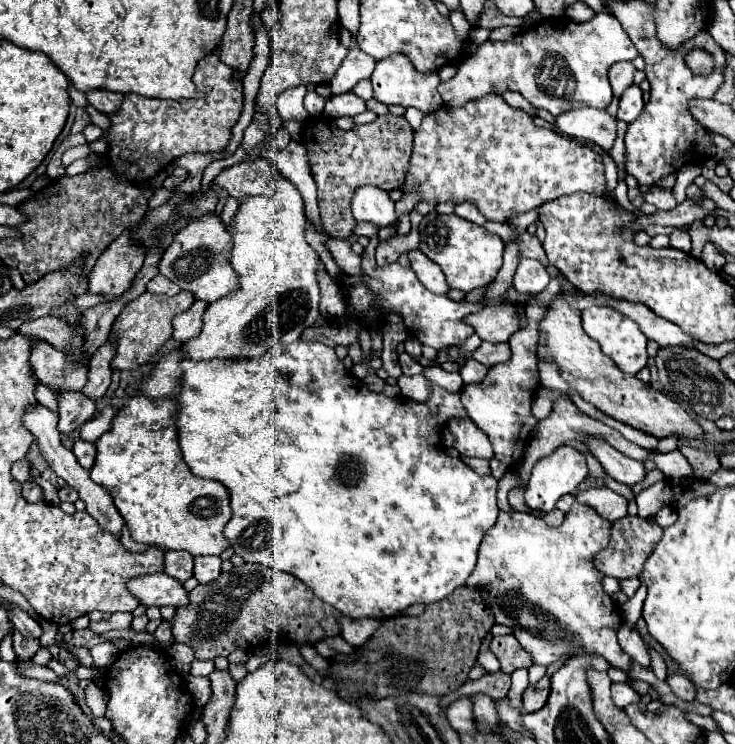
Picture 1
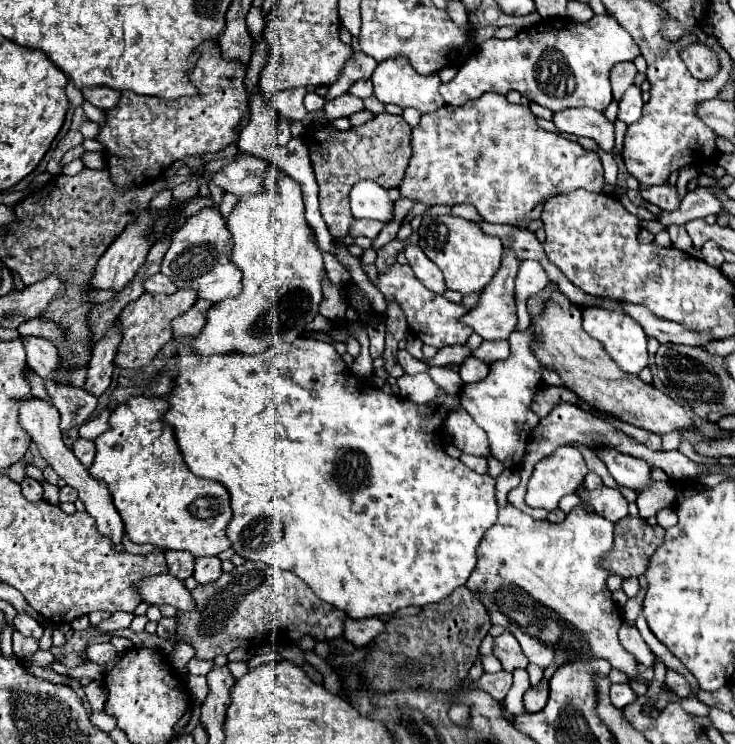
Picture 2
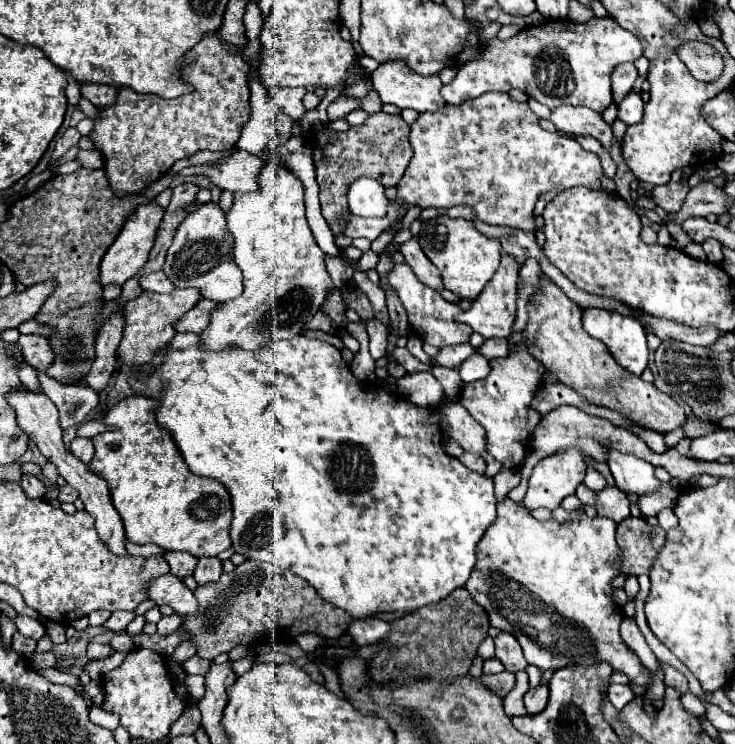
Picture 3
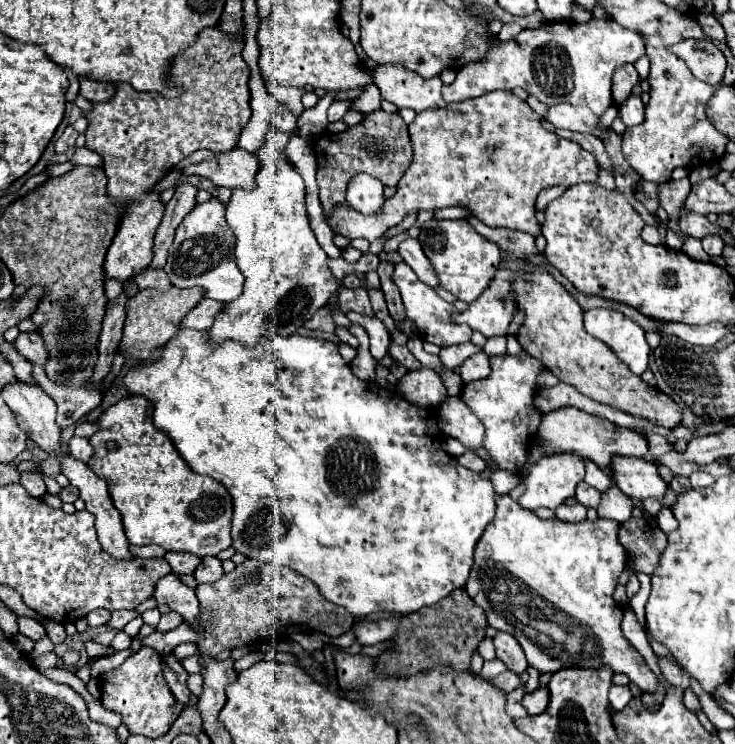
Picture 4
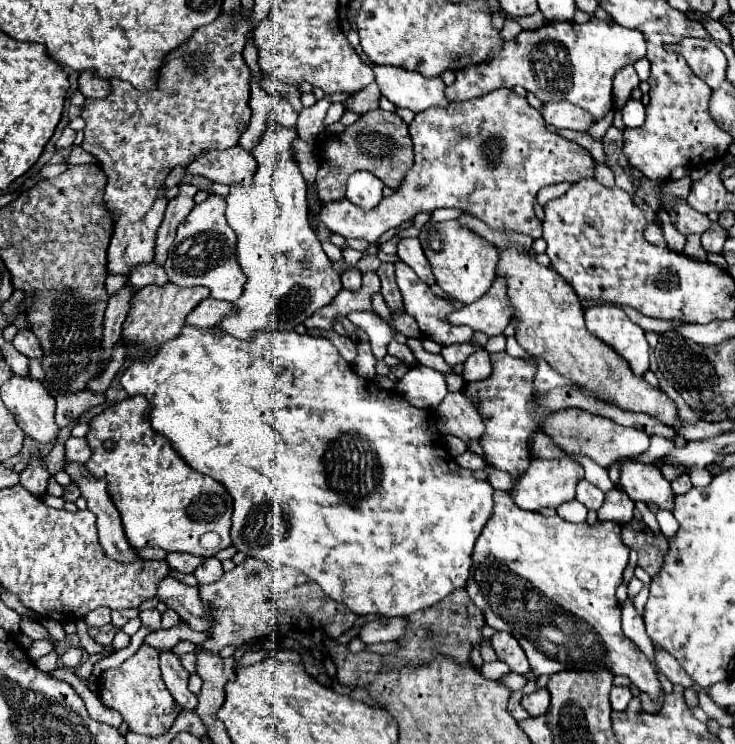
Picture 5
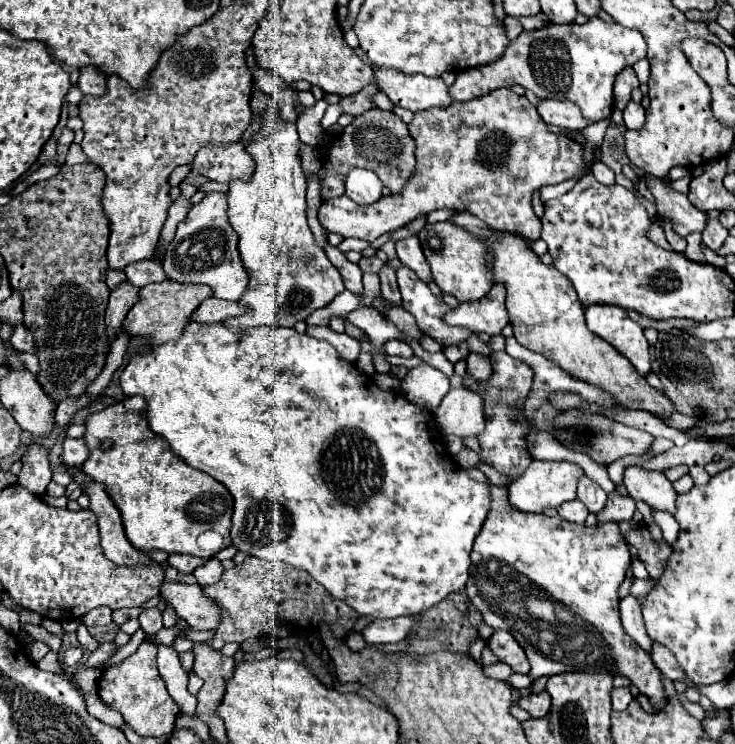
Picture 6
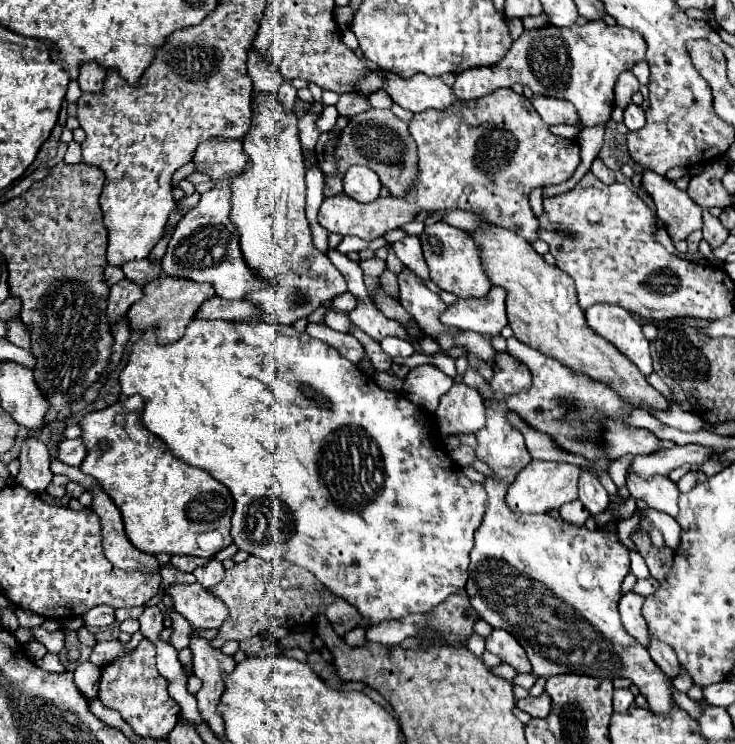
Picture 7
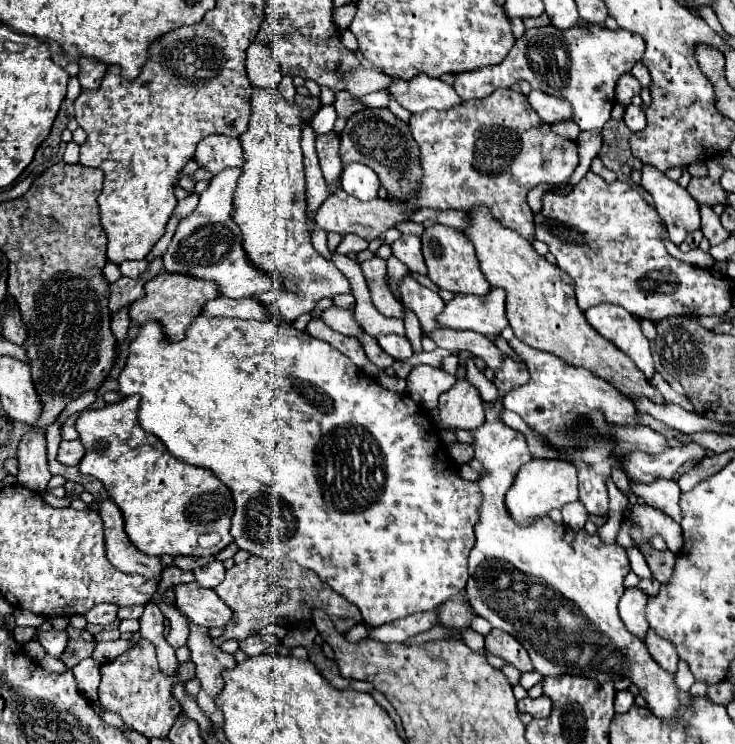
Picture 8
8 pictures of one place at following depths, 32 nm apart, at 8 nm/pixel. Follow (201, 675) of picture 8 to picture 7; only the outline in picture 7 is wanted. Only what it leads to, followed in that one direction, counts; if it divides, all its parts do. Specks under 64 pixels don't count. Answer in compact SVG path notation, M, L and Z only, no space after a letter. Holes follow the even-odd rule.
M194 628L190 636L194 674L202 680L202 688L196 694L196 700L202 716L214 716L220 694L224 692L222 674L232 672L236 662L232 656L226 656L218 648L214 648L206 638L200 638L200 632L202 630Z

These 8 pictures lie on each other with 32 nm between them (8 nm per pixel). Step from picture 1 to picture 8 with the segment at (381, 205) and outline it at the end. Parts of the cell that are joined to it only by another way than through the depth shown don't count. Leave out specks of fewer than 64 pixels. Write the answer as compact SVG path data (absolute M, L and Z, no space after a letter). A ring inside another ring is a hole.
M346 164L342 170L342 190L358 200L374 200L378 194L378 176L366 164Z

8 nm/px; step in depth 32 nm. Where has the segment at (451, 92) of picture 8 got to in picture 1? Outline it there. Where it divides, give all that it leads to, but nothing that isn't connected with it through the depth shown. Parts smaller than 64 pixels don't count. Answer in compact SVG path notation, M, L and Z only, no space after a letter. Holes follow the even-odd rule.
M390 56L390 58L384 58L376 64L376 70L372 72L370 76L372 80L372 86L374 86L374 98L384 102L384 104L398 104L398 106L414 106L418 110L422 110L424 114L430 114L430 112L436 112L438 108L444 106L440 94L438 94L438 84L440 84L440 78L438 78L438 72L428 72L428 74L420 74L416 72L416 68L410 64L410 60L406 56Z

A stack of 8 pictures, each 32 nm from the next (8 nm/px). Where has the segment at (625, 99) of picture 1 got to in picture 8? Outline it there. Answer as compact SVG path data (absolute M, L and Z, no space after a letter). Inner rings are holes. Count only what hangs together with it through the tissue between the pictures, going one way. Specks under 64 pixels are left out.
M626 106L626 114L624 114L624 122L632 132L642 132L646 128L646 116L642 108L636 106Z

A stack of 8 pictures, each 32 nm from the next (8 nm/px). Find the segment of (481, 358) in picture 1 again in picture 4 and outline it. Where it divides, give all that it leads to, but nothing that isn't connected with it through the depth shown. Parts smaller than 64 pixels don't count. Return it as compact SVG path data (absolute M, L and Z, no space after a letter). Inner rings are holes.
M496 336L496 338L488 338L488 342L482 348L488 356L496 356L496 354L506 354L506 338L504 336Z

